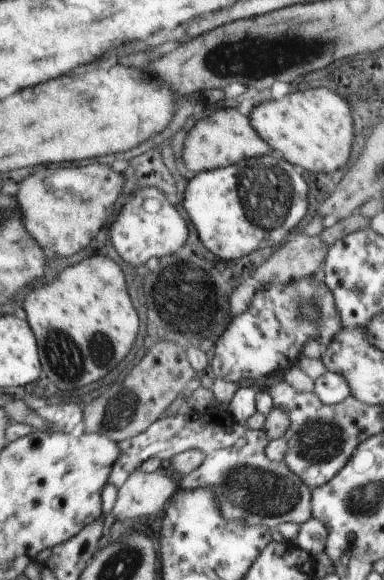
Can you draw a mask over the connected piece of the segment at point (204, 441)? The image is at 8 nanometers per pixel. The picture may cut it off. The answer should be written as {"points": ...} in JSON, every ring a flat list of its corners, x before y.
{"points":[[187,410,158,420,147,432,120,441,120,459,113,467,109,484,123,488,123,484,135,470,142,468,148,458,160,458,166,464,174,456,198,448,205,454,201,466,181,479,181,488,197,490,209,488,217,496,220,516,225,520,243,521,248,525,259,525,275,529,278,524,303,524,312,517,311,489,283,461,274,463,267,457,268,436,263,429,247,428,237,421,219,424,219,412,207,416]]}

